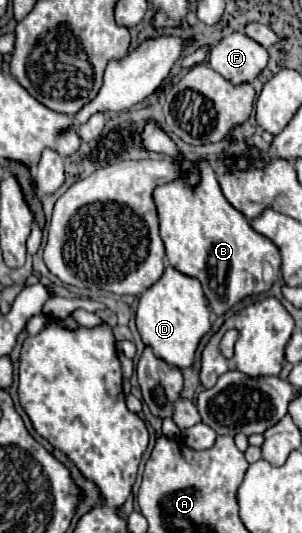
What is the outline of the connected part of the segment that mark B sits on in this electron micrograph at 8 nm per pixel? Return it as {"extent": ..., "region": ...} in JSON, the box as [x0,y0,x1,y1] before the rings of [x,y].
{"extent":[153,163,281,317],"region":[[[201,163],[199,171],[199,187],[189,189],[183,181],[167,183],[155,189],[153,199],[159,211],[161,239],[169,265],[201,283],[209,309],[219,317],[245,297],[269,291],[279,277],[281,255],[267,237],[257,233],[251,223],[227,203],[211,165]]]}

